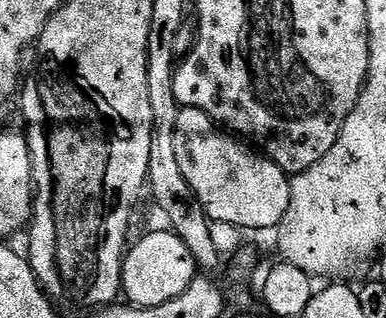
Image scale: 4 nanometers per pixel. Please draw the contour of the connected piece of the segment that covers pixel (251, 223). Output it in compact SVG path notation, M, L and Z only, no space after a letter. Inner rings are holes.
M185 106L178 112L178 120L176 121L176 159L178 160L178 168L182 168L182 176L186 180L186 184L190 184L190 188L196 193L196 199L202 204L202 208L206 211L209 219L213 223L221 222L224 226L241 226L244 230L268 230L279 227L280 222L286 216L286 208L290 208L290 188L292 187L289 175L285 174L284 169L278 164L274 164L263 153L255 154L252 150L247 150L243 141L237 140L231 133L225 132L217 123L206 116L206 112L195 110L189 106Z

